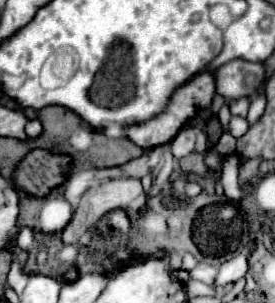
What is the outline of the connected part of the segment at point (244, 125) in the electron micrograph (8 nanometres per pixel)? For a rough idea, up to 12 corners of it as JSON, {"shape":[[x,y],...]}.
{"shape":[[245,117],[229,121],[229,133],[239,139],[247,133],[249,123]]}

